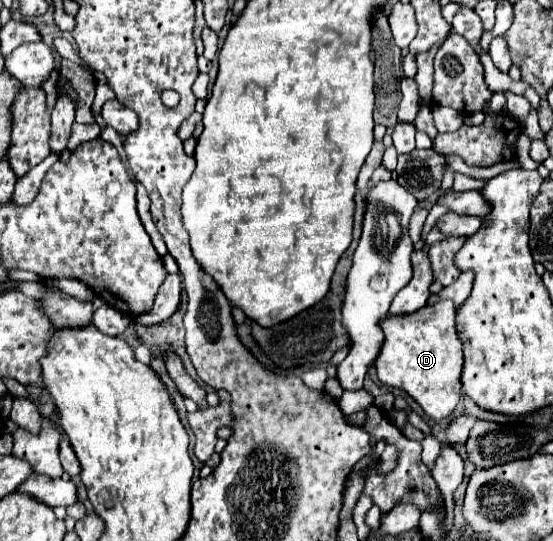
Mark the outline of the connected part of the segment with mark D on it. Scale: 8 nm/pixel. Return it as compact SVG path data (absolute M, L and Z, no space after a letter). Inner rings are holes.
M439 301L425 305L423 309L407 315L387 315L381 319L385 343L375 357L377 377L383 385L403 389L409 393L423 411L441 421L453 413L461 395L461 371L463 371L463 343L459 339L455 311L459 307L451 301Z

